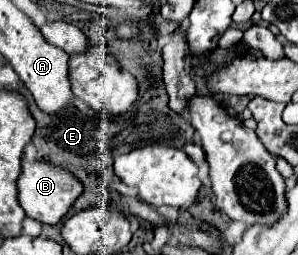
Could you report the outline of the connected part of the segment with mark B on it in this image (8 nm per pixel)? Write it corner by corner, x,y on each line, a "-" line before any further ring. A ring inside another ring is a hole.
23,158
23,170
17,178
17,192
17,200
29,218
35,218
43,224
57,224
69,212
75,198
83,192
83,184
61,166
39,160
29,162

